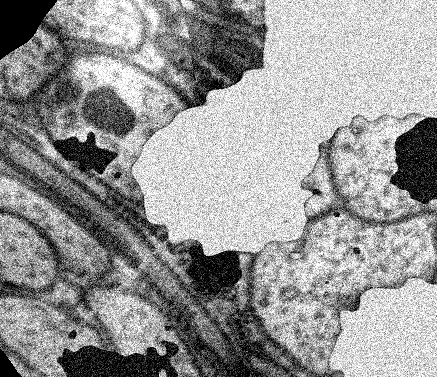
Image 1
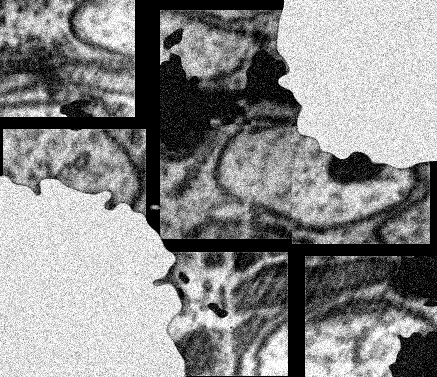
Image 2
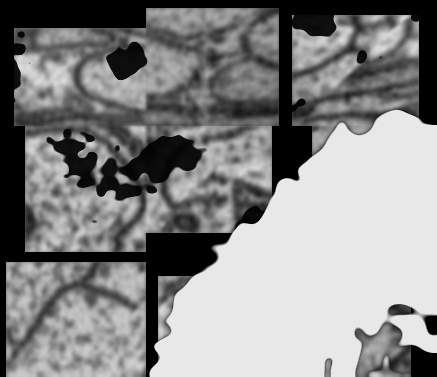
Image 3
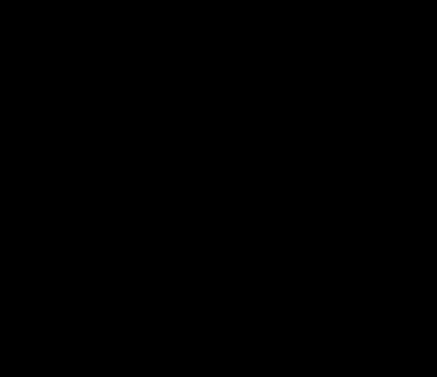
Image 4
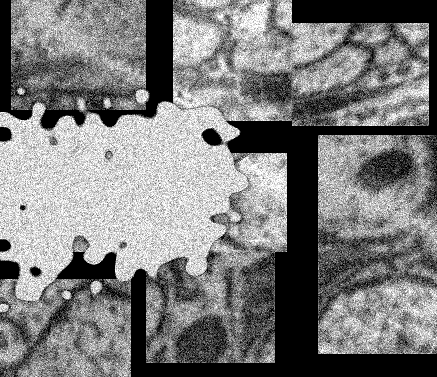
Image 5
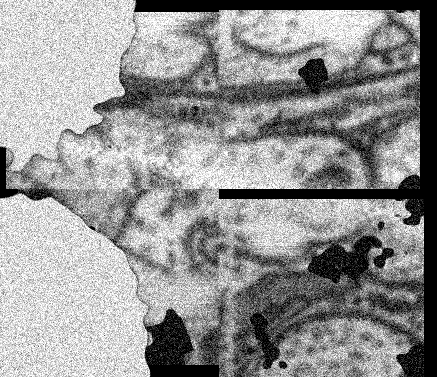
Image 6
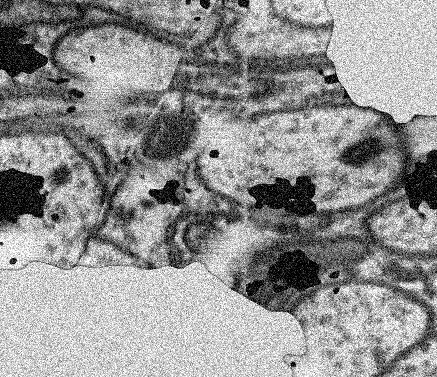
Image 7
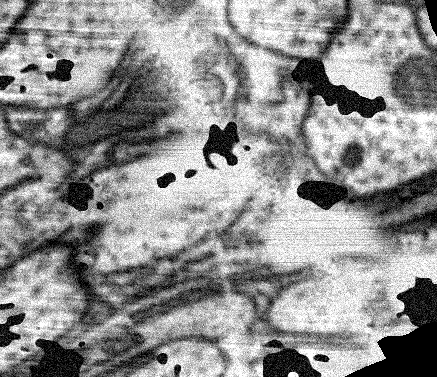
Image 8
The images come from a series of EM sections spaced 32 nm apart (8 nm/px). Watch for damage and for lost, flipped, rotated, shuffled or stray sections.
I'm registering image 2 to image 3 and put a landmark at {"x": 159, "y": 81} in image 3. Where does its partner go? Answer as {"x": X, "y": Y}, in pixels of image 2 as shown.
{"x": 202, "y": 65}

